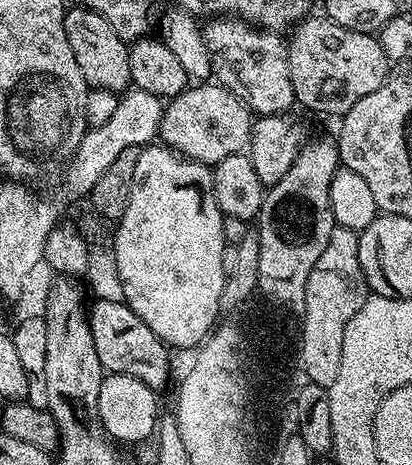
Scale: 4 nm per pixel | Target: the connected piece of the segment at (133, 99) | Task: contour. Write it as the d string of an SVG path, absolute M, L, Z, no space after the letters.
M132 87L119 96L117 110L102 126L88 127L83 135L81 146L69 161L71 169L67 172L67 188L75 196L90 197L97 178L109 170L109 166L125 150L140 149L154 141L159 132L159 123L163 117L164 101L145 90Z

